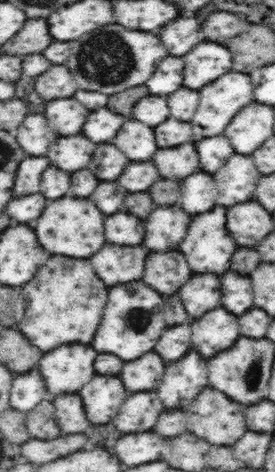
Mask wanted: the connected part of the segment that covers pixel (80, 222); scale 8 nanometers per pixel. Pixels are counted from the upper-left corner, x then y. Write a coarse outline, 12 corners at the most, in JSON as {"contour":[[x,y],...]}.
{"contour":[[88,199],[52,201],[36,227],[58,255],[104,245],[104,215]]}

